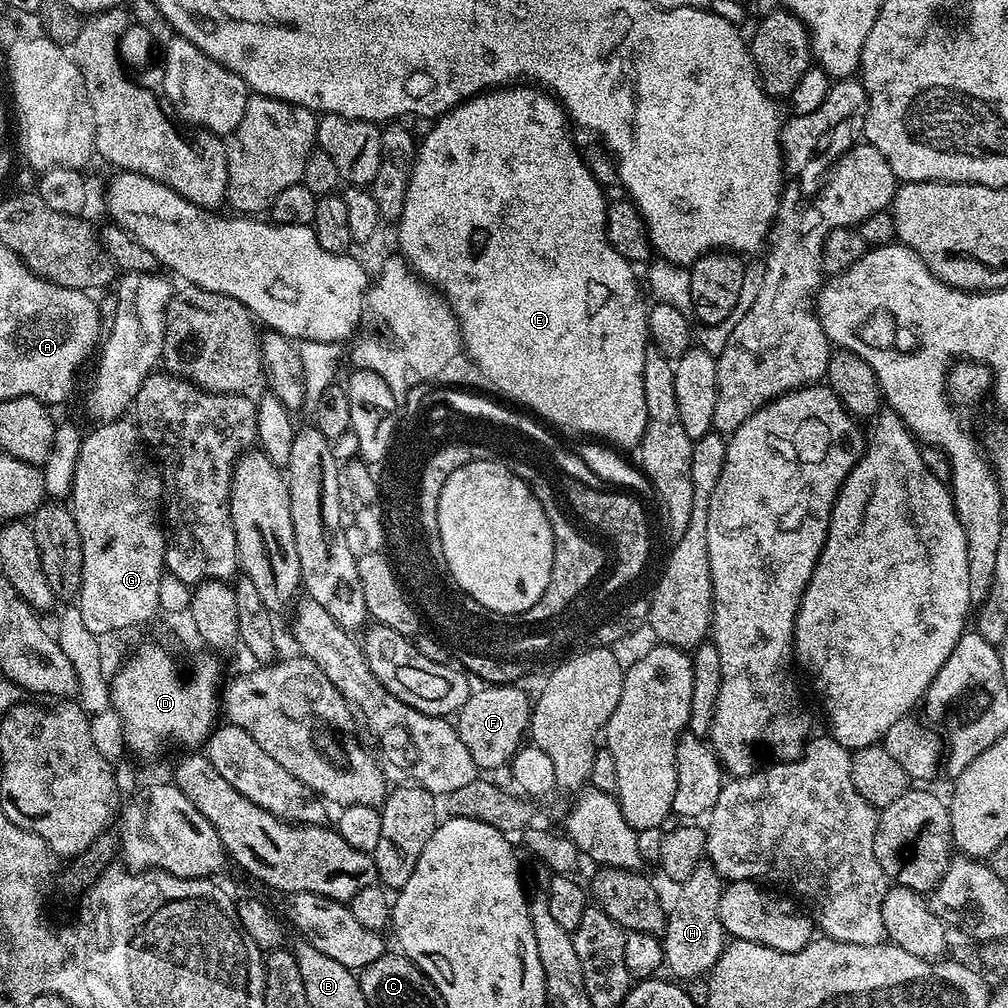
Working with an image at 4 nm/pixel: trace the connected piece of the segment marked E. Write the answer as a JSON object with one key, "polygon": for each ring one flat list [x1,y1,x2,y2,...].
{"polygon":[[505,86,481,92,478,96,462,101,433,124,436,125,425,134,424,140,422,136,419,141,416,158,408,173,405,202,398,218,399,255,425,285,442,294,446,303,452,307,452,313,460,321,463,351,474,365,475,371,479,375,481,372,502,395,509,396,514,403,521,404,516,406,535,414,541,421,549,425,557,424,568,432,577,432,580,438,595,438,617,450,635,449,646,430,646,390,642,390,642,362,650,347,648,308,640,297,640,284,632,269,635,267,626,258,622,258,622,254,618,254,614,246,610,246,606,226,608,204,604,189,601,182,592,177,591,170,584,165,584,160,572,141,573,129,570,127,568,113,555,96,539,87]]}

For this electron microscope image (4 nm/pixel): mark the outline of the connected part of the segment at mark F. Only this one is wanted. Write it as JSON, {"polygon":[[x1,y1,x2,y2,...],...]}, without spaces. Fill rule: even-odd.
{"polygon":[[484,686,481,692,473,691,460,708,454,723,456,732,474,758,480,770,502,769,525,743,530,732,533,701,528,700,524,688,517,686,513,692,500,692,495,686]]}

